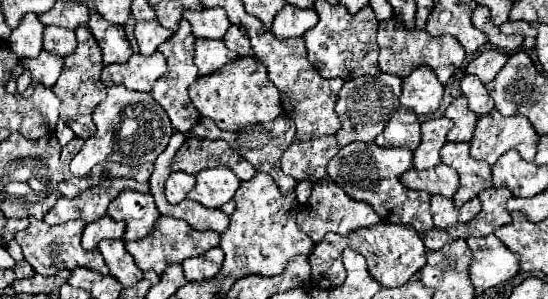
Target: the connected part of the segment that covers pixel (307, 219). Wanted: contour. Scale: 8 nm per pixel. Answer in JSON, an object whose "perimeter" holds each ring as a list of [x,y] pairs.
{"perimeter":[[[326,179],[326,181],[316,181],[314,183],[314,189],[312,189],[312,195],[310,199],[300,207],[298,211],[298,217],[296,217],[296,223],[298,227],[314,241],[318,243],[328,231],[332,233],[340,233],[340,235],[346,235],[354,229],[360,229],[360,227],[370,227],[374,223],[378,223],[380,217],[378,213],[364,201],[354,201],[352,197],[348,197],[344,193],[344,189],[340,189],[334,181]]]}

